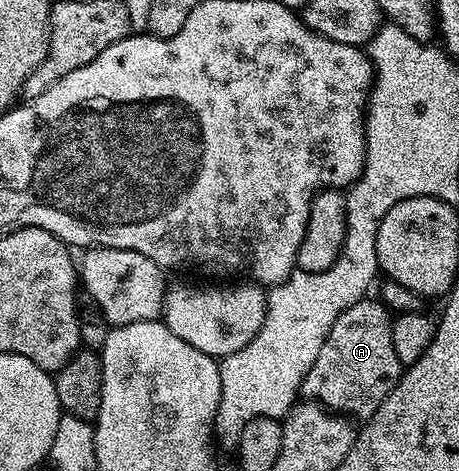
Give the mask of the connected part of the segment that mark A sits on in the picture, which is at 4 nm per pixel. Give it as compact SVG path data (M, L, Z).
M371 298L349 305L333 321L333 329L329 329L329 337L325 337L325 345L321 345L321 353L317 353L317 361L313 361L313 369L309 369L301 388L308 400L347 417L371 416L405 370L397 353L391 351L392 312L378 298Z

